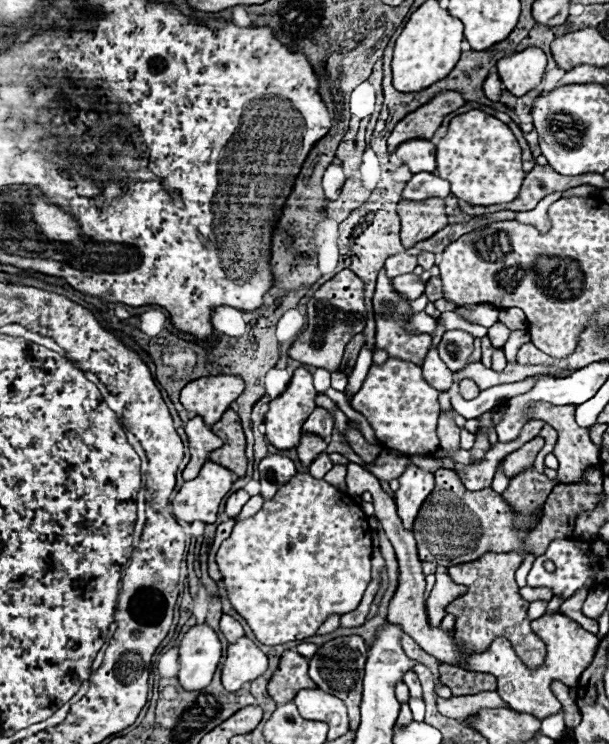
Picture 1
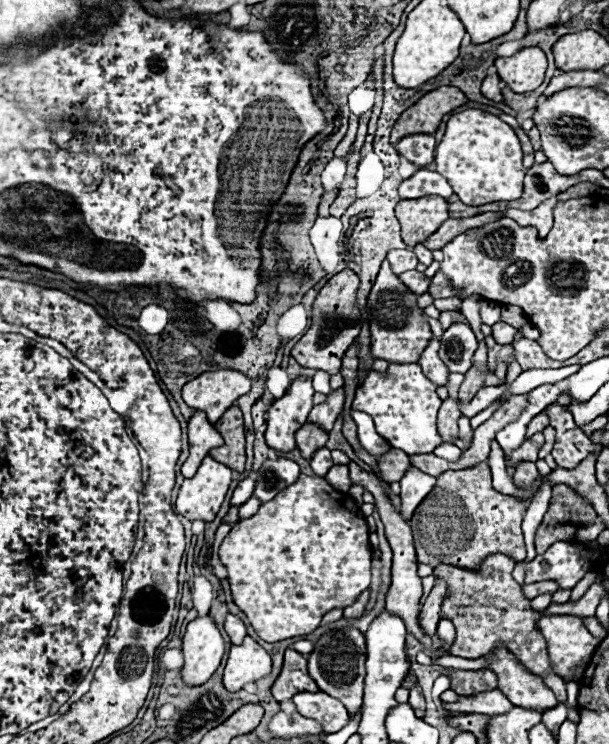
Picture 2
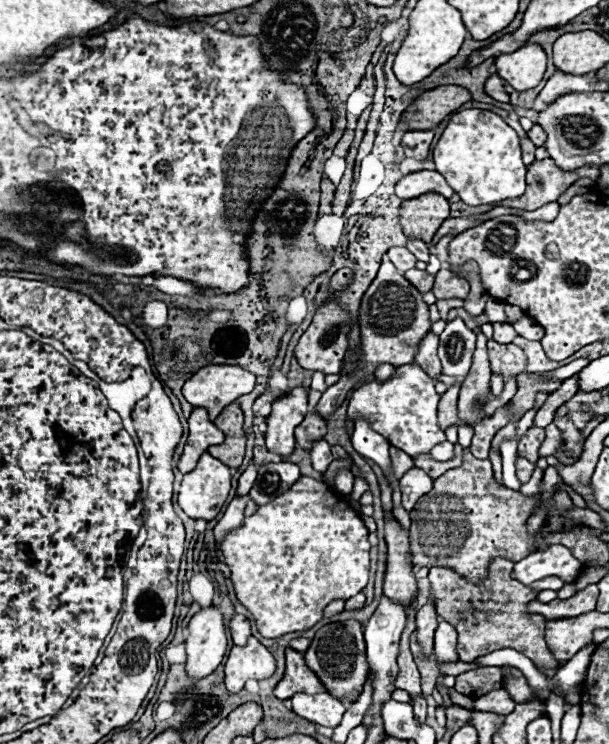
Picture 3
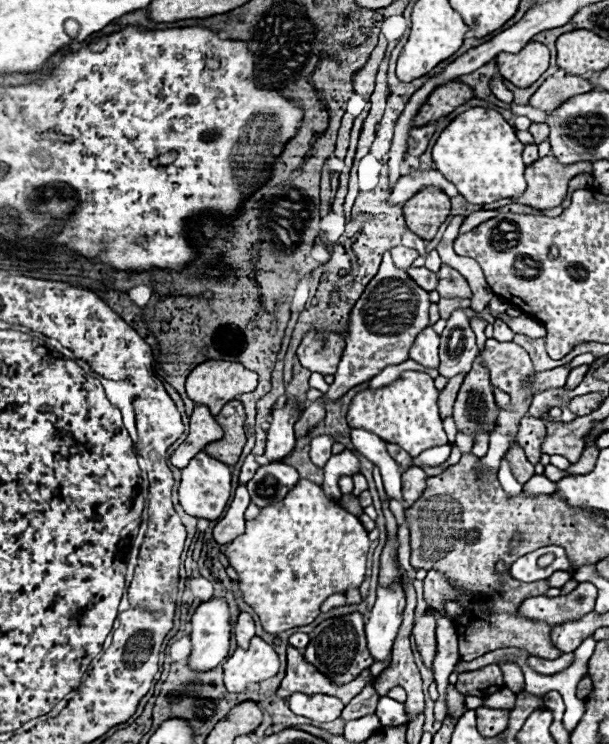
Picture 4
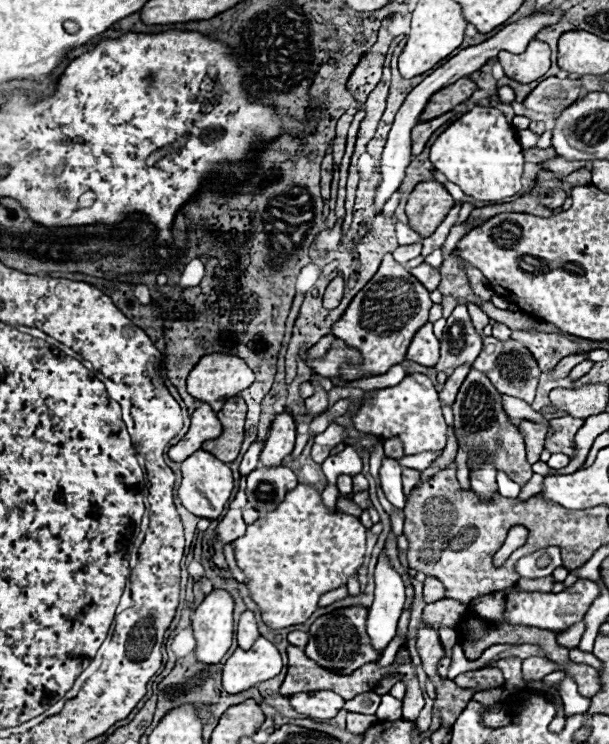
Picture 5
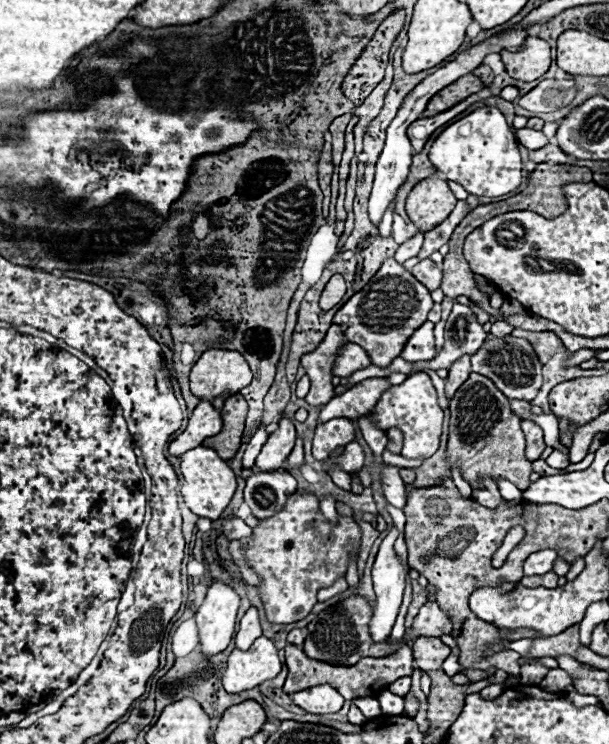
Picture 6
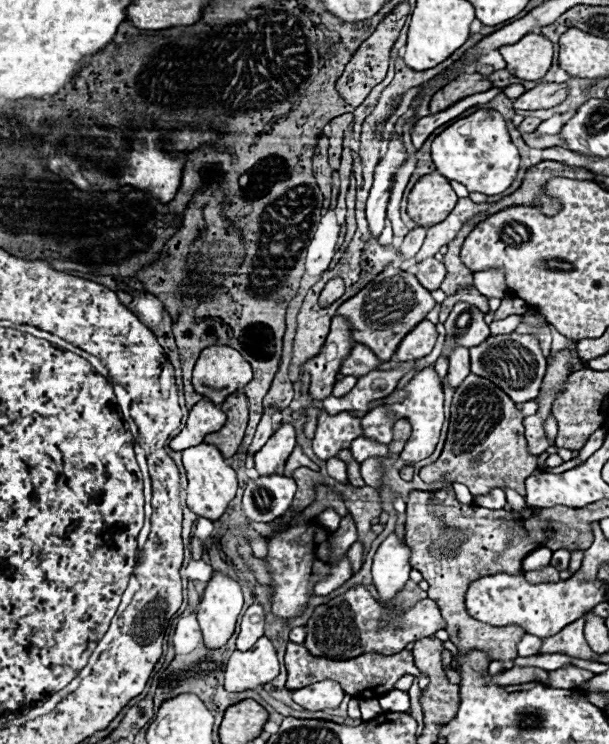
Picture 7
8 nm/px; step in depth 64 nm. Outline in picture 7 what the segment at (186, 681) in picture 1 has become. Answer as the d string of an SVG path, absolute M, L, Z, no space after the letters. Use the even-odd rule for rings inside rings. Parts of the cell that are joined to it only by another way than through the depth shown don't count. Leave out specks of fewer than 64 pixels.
M214 572L212 580L206 586L202 602L196 608L204 644L210 650L226 646L228 638L234 634L240 610L242 610L240 584L220 572Z

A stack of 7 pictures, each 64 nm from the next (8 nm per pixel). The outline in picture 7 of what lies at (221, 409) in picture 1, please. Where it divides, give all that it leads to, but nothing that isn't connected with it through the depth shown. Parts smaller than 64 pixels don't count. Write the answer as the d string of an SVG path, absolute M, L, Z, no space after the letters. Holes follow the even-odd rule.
M208 346L202 350L192 376L198 394L222 404L232 392L244 388L252 378L250 364L230 346Z

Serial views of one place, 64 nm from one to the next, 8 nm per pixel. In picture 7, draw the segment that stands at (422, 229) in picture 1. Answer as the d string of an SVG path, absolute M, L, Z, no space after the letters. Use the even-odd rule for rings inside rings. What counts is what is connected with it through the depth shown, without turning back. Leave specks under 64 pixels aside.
M434 172L416 182L408 196L406 212L418 226L430 226L434 222L442 222L442 218L446 218L454 208L454 202L458 202L458 196L450 182Z

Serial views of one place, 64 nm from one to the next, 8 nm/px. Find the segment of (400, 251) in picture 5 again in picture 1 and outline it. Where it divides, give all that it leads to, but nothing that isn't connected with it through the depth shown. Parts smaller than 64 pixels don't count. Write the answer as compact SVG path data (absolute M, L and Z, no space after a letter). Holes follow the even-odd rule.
M406 252L402 254L394 254L386 260L386 276L388 278L396 278L402 274L410 274L416 268L416 256L408 256Z

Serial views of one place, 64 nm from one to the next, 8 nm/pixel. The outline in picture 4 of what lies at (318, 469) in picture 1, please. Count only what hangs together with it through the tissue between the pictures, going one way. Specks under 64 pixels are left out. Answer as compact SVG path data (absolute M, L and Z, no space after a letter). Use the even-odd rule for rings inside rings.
M316 436L316 438L312 438L312 442L310 442L310 458L318 468L324 468L324 464L330 460L332 444L334 444L332 436Z

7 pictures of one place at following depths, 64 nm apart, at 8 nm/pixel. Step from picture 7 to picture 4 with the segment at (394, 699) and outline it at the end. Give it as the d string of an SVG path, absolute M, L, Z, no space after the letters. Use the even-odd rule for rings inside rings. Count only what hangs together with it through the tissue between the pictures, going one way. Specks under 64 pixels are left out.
M382 696L376 708L376 716L380 718L382 726L408 726L408 714L406 706L402 702L396 702L388 696Z

